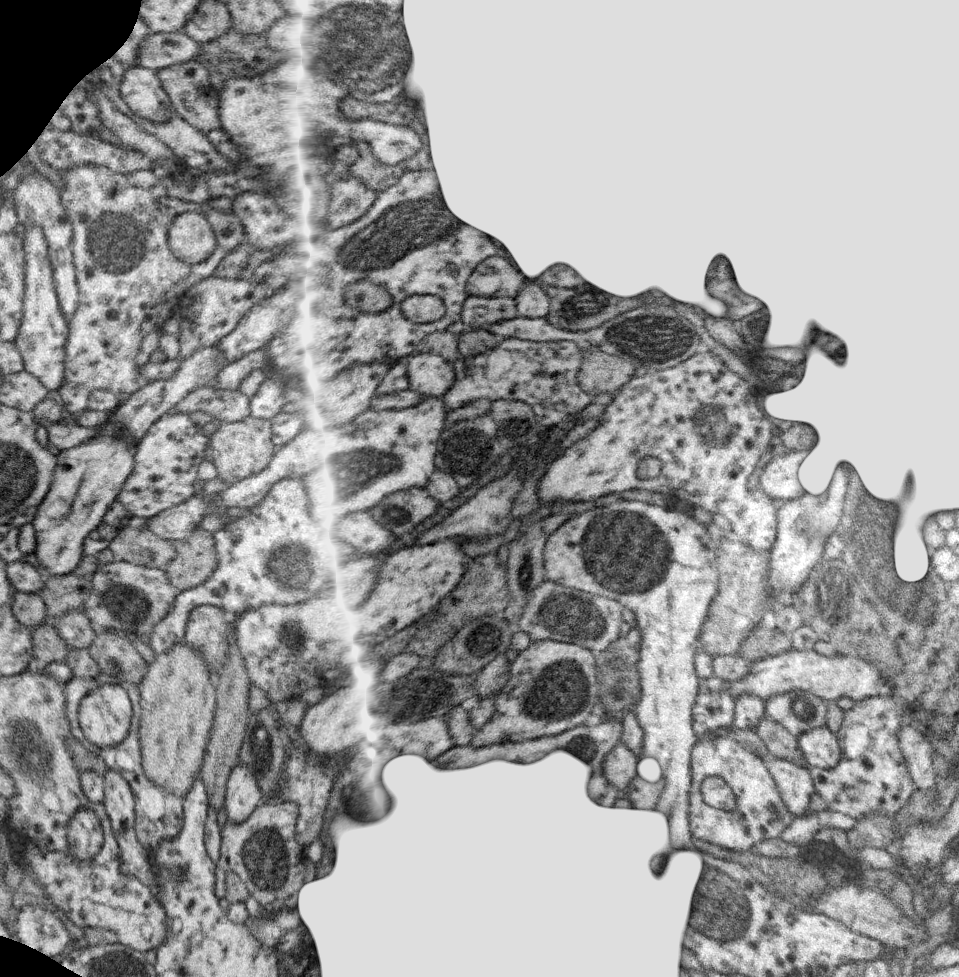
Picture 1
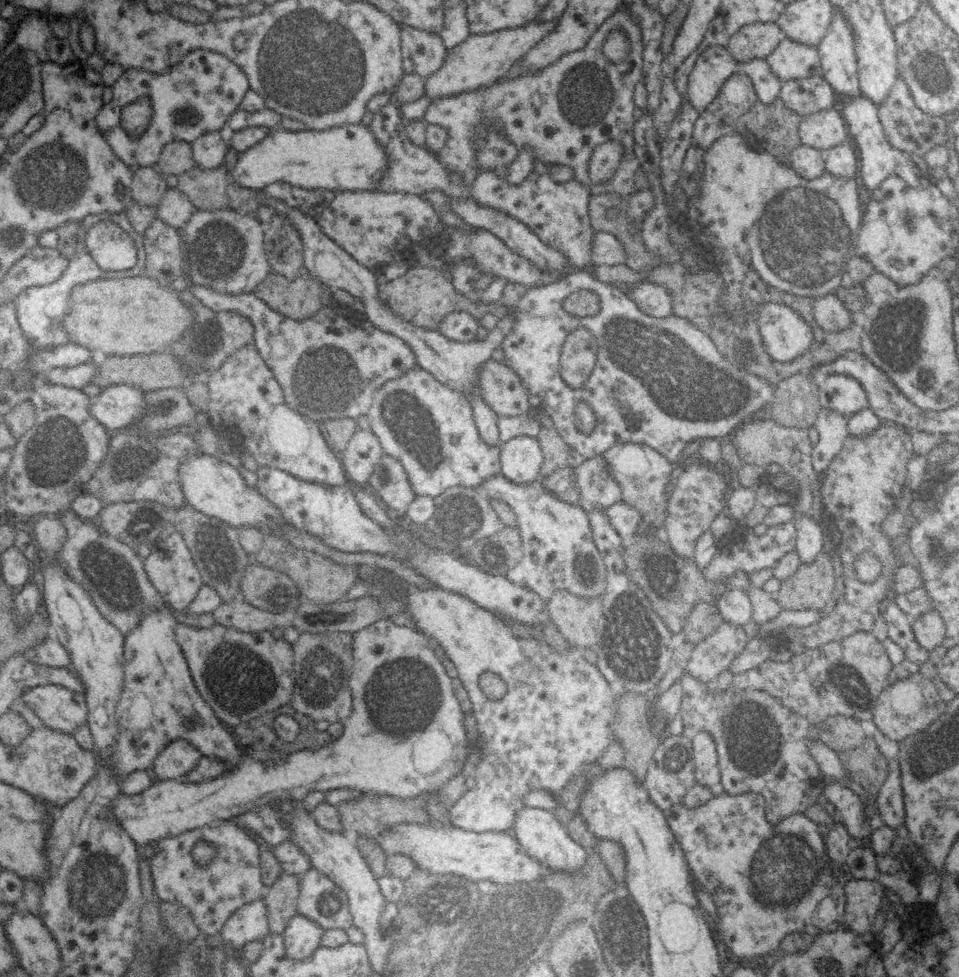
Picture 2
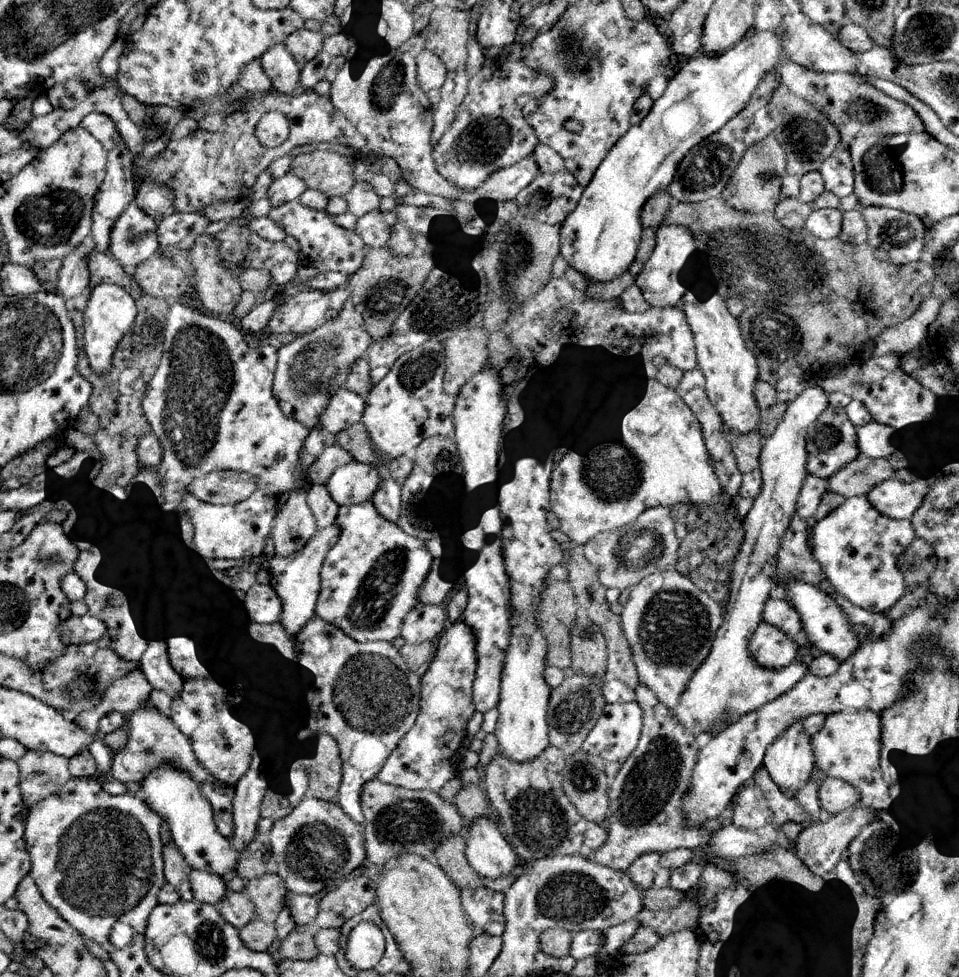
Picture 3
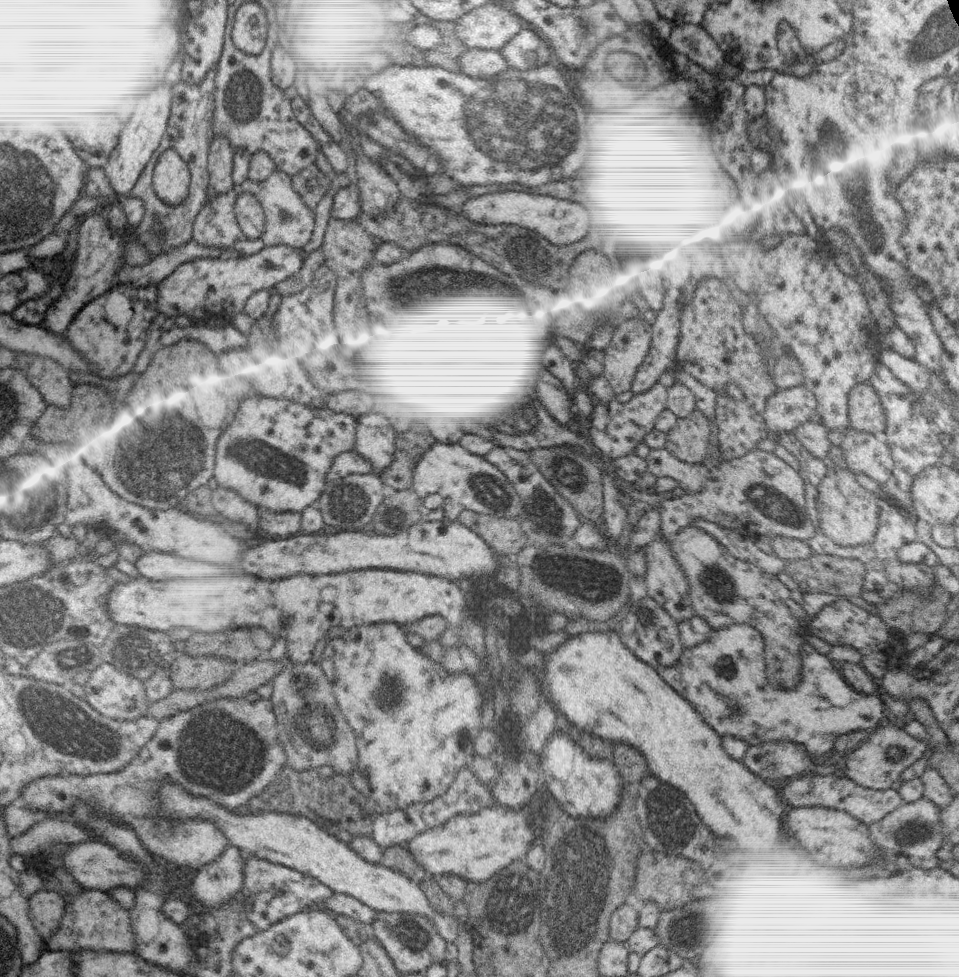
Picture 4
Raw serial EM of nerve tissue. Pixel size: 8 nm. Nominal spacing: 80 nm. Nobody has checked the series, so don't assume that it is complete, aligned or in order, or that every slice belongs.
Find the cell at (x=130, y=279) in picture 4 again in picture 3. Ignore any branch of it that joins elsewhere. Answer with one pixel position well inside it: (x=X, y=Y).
(x=156, y=668)

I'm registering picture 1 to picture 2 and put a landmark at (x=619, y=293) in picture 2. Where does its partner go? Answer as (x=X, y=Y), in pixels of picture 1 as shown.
(x=323, y=238)

